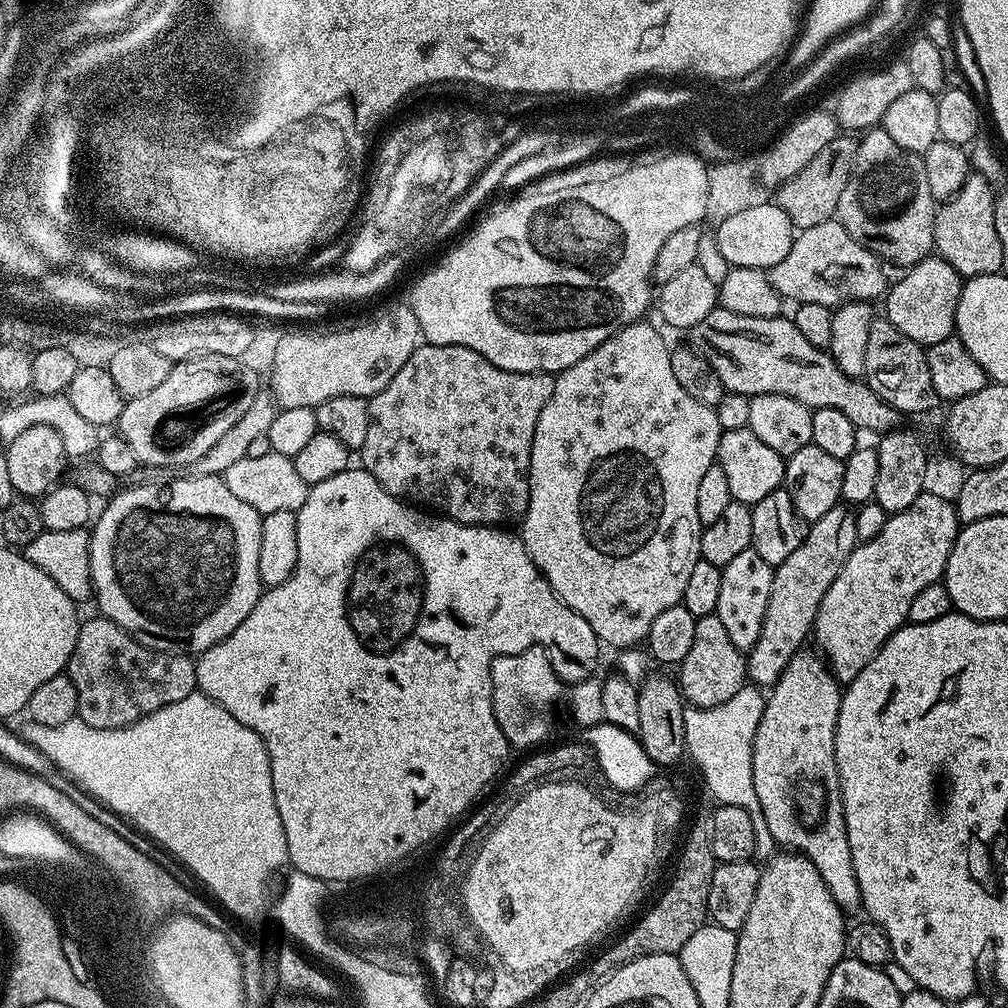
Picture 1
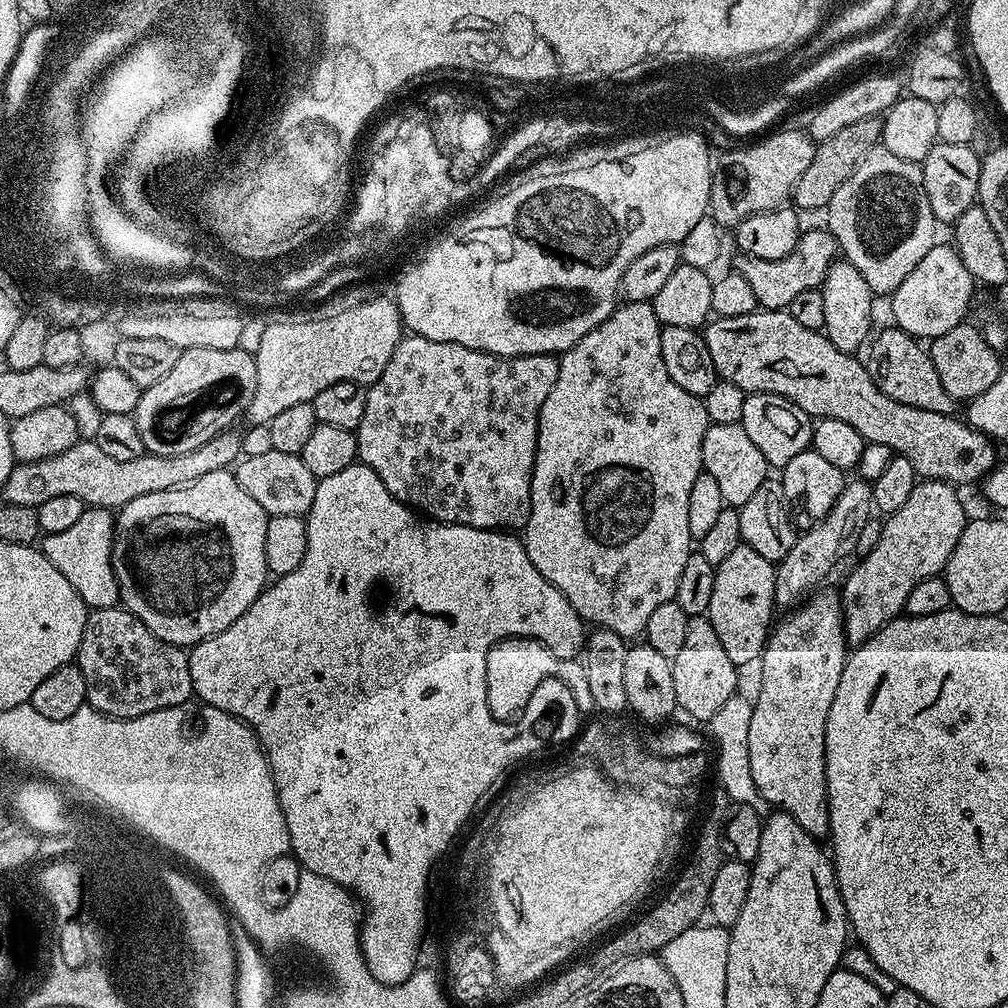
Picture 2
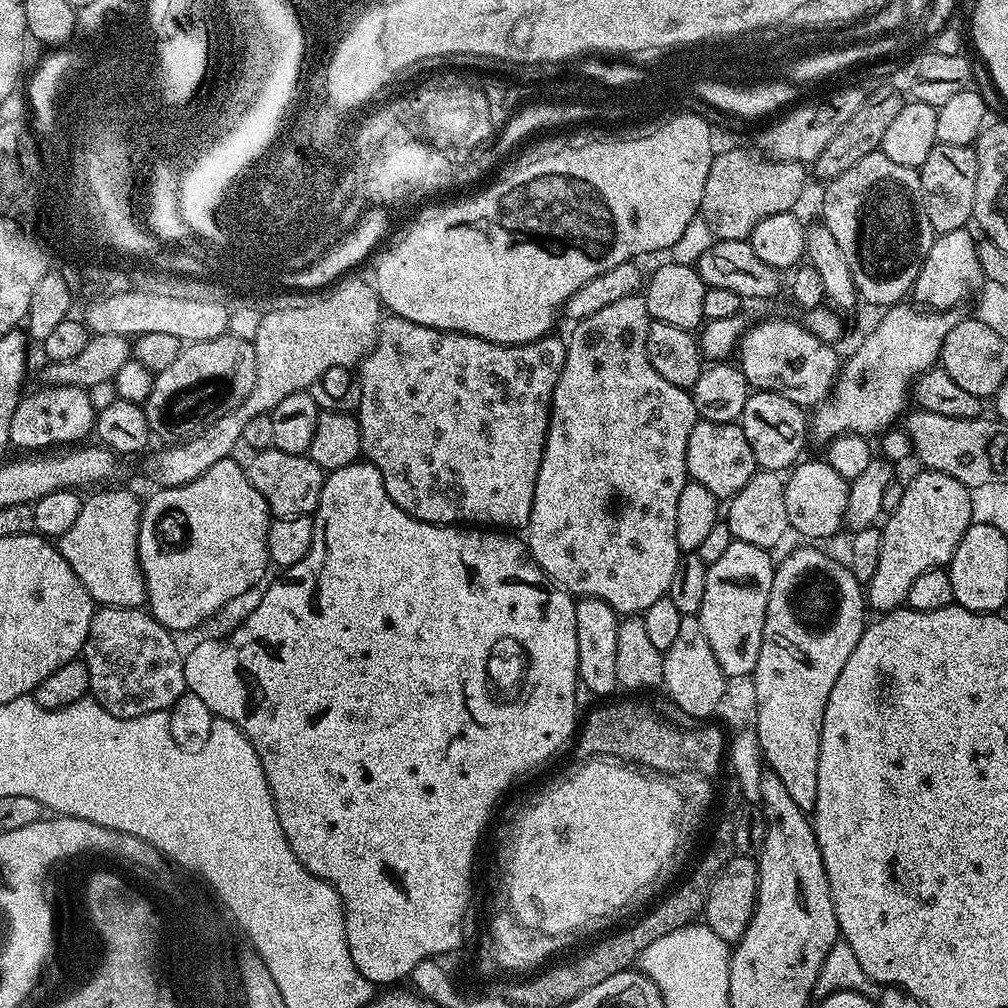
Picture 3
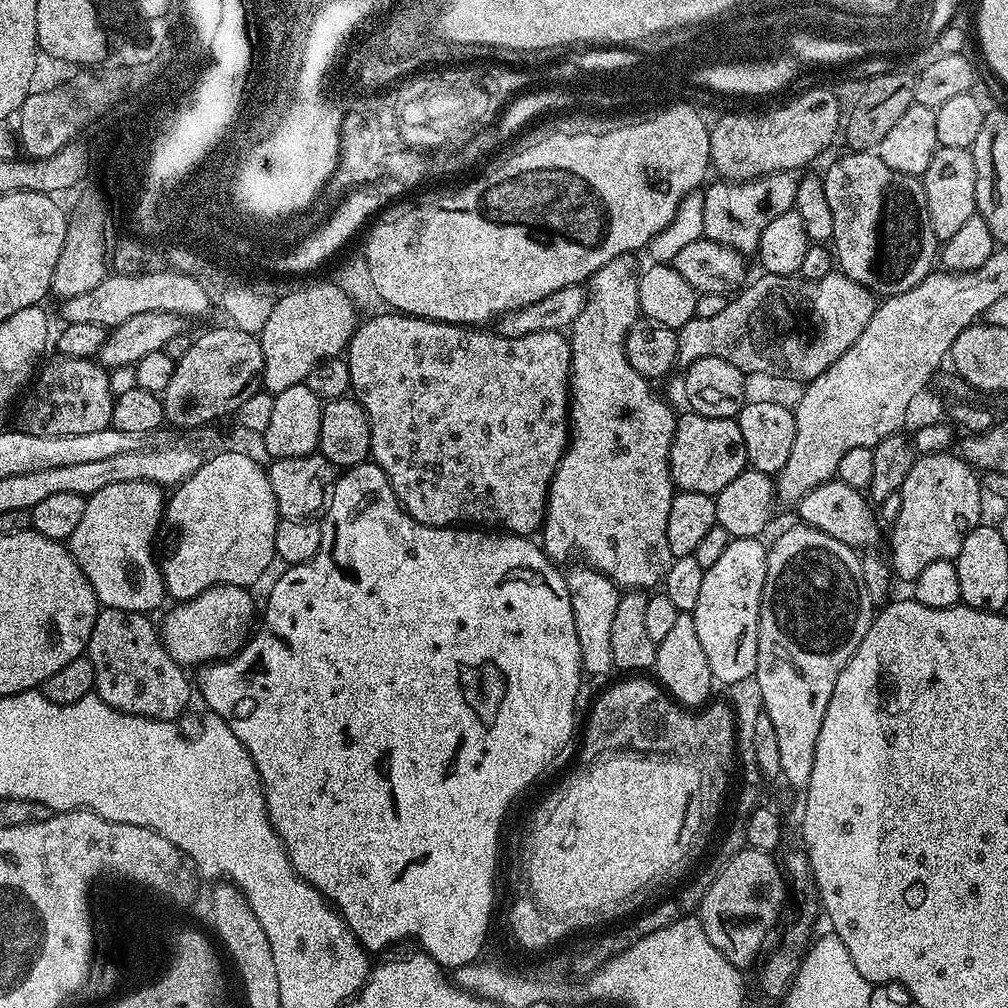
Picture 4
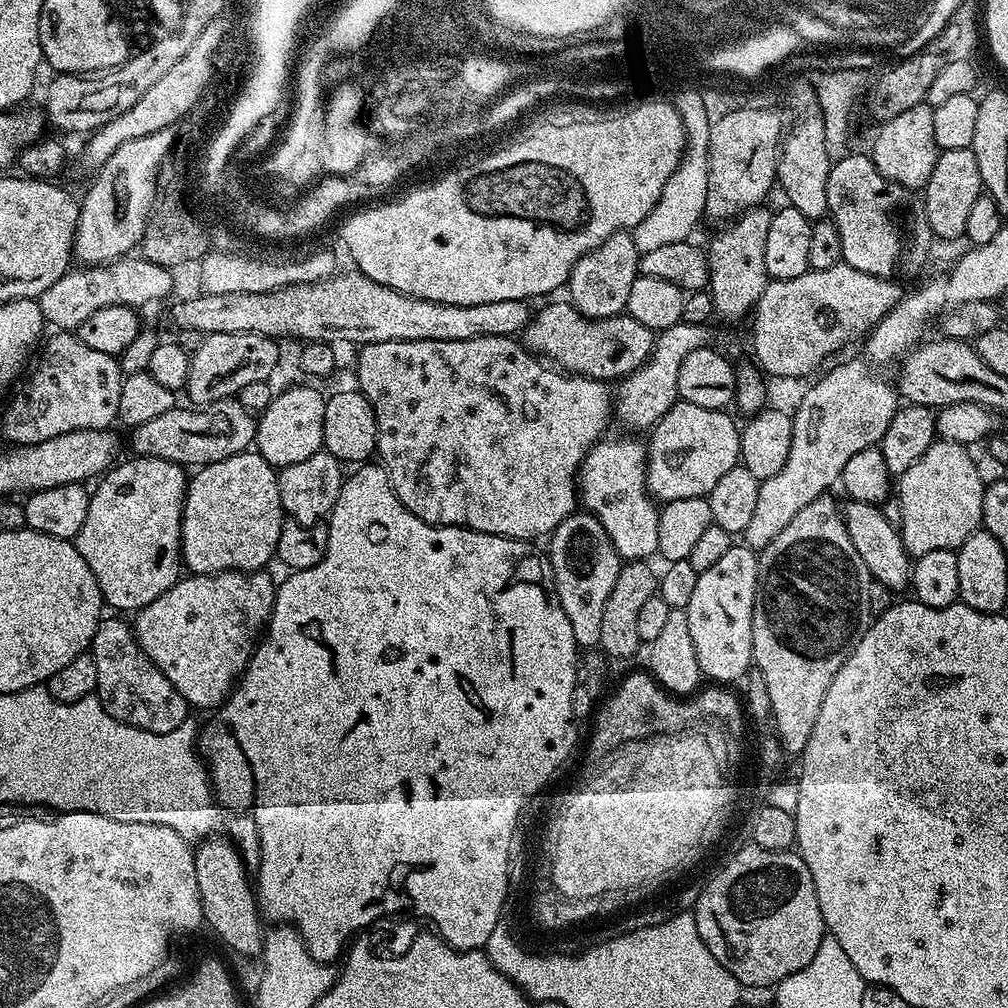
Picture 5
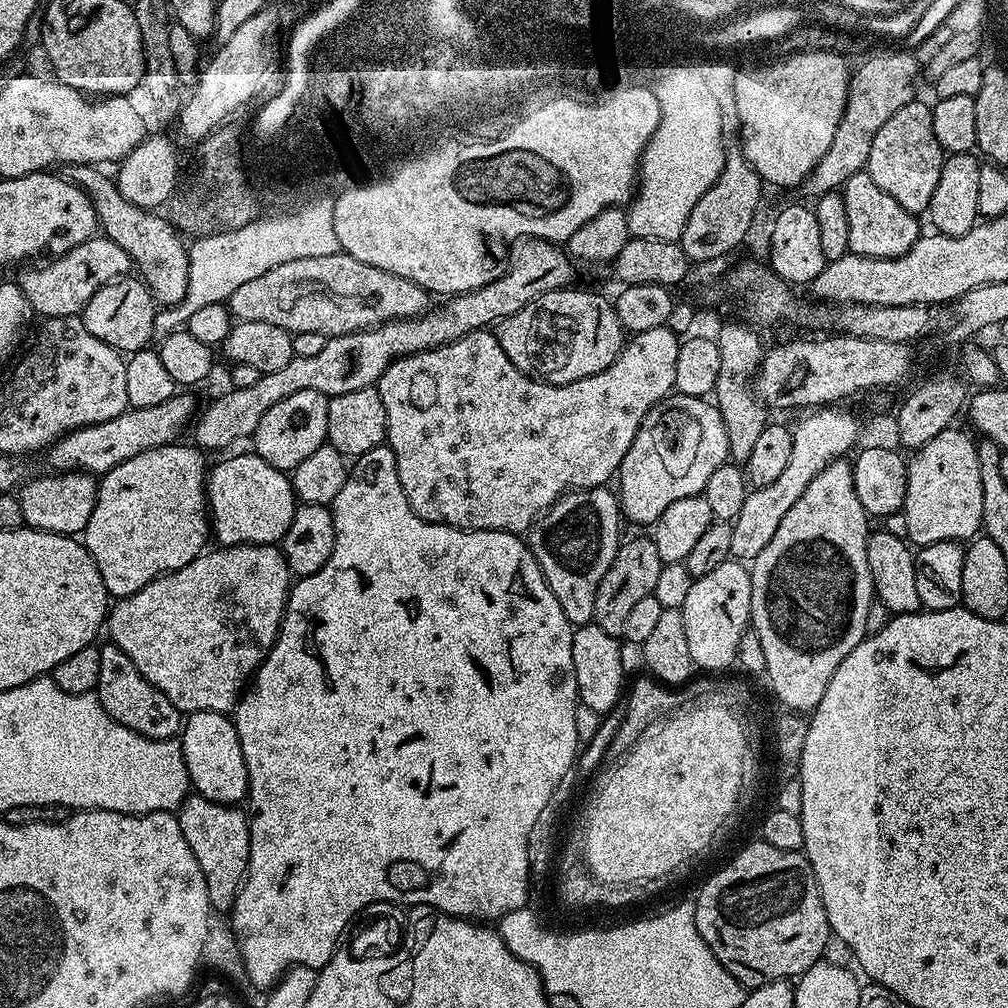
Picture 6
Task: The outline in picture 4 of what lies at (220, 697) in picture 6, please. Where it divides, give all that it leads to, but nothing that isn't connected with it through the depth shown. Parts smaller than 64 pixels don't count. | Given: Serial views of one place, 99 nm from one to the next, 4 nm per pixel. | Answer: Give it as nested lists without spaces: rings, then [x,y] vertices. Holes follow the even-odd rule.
[[[214,586],[204,592],[199,592],[194,598],[172,606],[176,608],[170,609],[165,614],[164,621],[159,621],[158,624],[160,639],[164,641],[170,658],[174,658],[174,662],[185,669],[192,670],[192,667],[195,669],[197,666],[207,666],[235,656],[244,647],[254,628],[252,615],[255,612],[257,615],[258,604],[256,608],[255,602],[252,601],[252,594],[249,589],[239,588],[238,586]]]

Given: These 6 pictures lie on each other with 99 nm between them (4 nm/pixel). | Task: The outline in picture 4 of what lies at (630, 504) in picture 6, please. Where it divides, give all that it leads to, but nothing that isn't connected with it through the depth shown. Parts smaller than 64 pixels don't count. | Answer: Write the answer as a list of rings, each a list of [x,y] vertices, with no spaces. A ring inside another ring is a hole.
[[[688,410],[677,419],[674,442],[670,446],[670,474],[673,485],[681,492],[697,492],[715,497],[722,486],[734,482],[738,474],[749,467],[746,442],[742,442],[742,430],[735,419],[706,418]]]

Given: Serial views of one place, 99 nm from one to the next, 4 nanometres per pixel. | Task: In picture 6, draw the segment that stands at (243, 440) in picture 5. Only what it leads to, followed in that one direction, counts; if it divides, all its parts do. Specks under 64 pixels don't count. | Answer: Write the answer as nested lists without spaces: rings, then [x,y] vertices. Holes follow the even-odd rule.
[[[525,238],[511,245],[510,263],[504,275],[482,286],[477,292],[463,292],[460,296],[447,297],[437,316],[425,314],[414,320],[391,320],[376,328],[363,328],[331,337],[326,346],[322,346],[320,353],[310,358],[293,356],[286,366],[282,366],[282,370],[263,373],[253,384],[233,387],[233,392],[218,397],[204,413],[201,411],[195,417],[190,428],[191,439],[195,447],[201,450],[228,448],[239,440],[247,441],[256,431],[258,422],[262,422],[262,414],[266,414],[274,402],[282,402],[282,398],[298,394],[298,390],[318,390],[323,396],[331,398],[338,394],[350,394],[350,390],[371,388],[398,358],[425,352],[454,342],[471,332],[487,329],[510,314],[518,314],[518,310],[542,294],[559,292],[569,287],[573,283],[572,267],[572,257],[559,243]]]

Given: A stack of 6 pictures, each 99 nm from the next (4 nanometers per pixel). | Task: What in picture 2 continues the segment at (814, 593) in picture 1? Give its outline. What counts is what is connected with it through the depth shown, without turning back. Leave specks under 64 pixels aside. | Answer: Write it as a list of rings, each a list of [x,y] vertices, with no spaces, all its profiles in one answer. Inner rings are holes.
[[[861,478],[849,479],[842,494],[838,494],[830,514],[826,514],[826,518],[818,521],[814,527],[801,531],[790,554],[786,554],[786,558],[776,564],[776,608],[791,610],[817,591],[827,581],[824,579],[835,570],[836,563],[856,552],[858,534],[862,534],[862,526],[866,526],[866,522],[873,516],[871,483]]]

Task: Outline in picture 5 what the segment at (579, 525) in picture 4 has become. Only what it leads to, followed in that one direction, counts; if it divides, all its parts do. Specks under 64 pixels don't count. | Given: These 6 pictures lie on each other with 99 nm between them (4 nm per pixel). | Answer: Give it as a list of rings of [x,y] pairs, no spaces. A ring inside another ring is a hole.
[[[621,230],[610,234],[602,246],[590,250],[573,266],[568,276],[566,292],[569,292],[570,303],[584,316],[591,320],[601,320],[619,316],[626,309],[626,300],[630,298],[630,286],[634,286],[640,275],[641,253],[634,246],[631,231]],[[632,434],[624,435],[628,436],[609,435],[602,438],[585,454],[578,473],[578,496],[583,507],[596,516],[606,534],[610,534],[610,542],[614,542],[614,550],[620,555],[621,561],[648,560],[658,553],[660,508],[648,491],[648,450],[645,441],[635,440]]]

